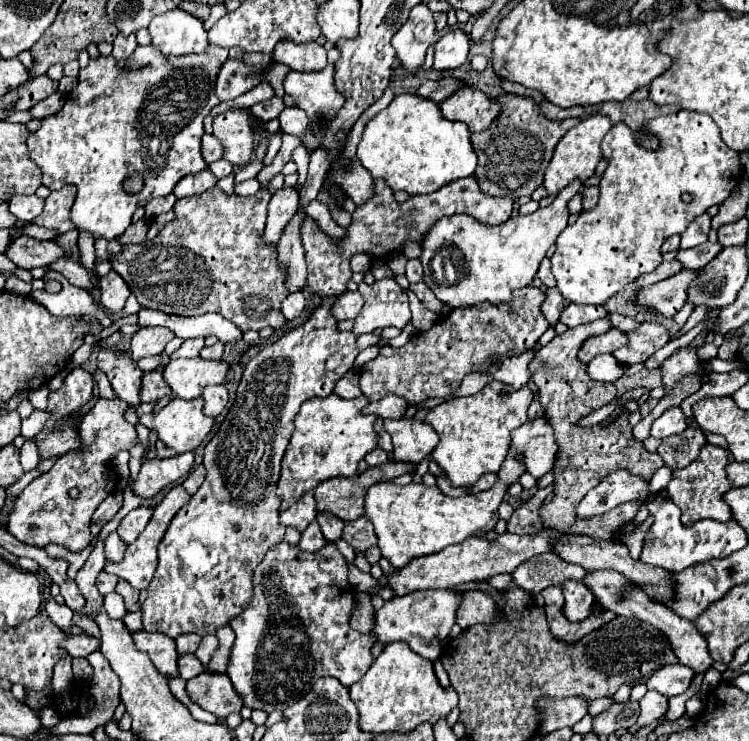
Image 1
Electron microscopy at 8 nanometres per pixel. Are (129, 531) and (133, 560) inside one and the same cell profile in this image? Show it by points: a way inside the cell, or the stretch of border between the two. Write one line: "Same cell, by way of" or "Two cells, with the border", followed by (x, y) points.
Two cells, with the border (128, 545), (134, 544), (138, 536), (144, 531), (144, 528), (146, 528), (154, 515), (155, 507)

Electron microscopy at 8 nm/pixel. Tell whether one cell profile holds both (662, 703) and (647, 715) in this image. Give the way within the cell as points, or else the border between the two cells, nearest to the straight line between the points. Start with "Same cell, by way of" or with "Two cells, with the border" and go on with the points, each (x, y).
Same cell, by way of (655, 710)

